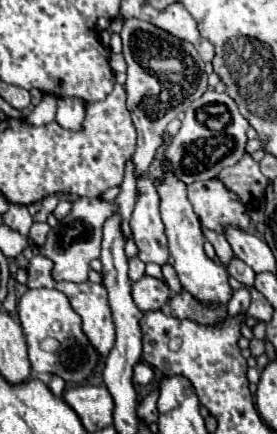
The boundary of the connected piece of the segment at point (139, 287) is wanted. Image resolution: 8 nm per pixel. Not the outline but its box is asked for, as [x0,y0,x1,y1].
[132,276,170,312]

